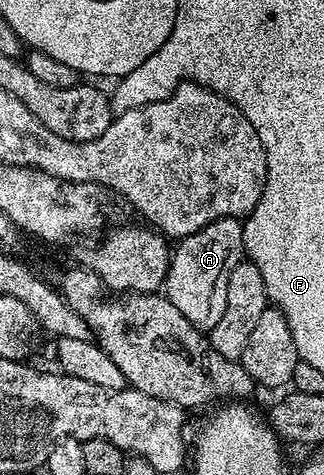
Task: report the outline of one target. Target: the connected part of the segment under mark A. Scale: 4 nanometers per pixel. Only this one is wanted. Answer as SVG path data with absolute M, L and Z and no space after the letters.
M233 216L213 220L196 234L183 236L177 241L170 257L170 270L166 275L164 295L167 300L192 322L192 326L209 330L220 322L228 306L228 280L232 270L244 258L242 250L243 221Z

